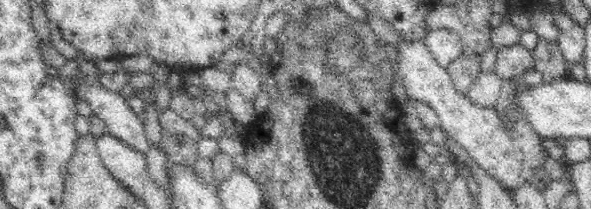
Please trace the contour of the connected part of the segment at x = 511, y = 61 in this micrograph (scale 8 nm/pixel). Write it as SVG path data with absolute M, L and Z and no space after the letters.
M520 44L502 47L496 54L495 73L498 78L519 78L533 68L533 55L528 53Z

